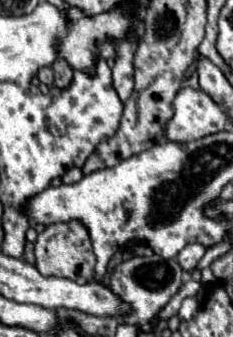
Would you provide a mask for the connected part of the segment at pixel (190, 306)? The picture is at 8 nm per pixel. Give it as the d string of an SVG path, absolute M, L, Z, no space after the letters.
M185 298L177 316L179 316L179 320L193 320L197 310L199 310L199 302L195 298Z

